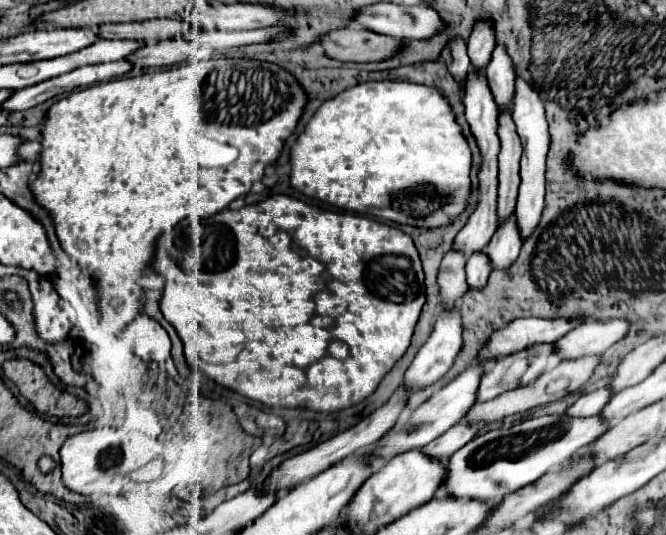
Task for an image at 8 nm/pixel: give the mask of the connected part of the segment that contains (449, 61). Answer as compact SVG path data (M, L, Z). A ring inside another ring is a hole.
M455 39L451 41L443 51L441 51L441 59L445 61L449 73L453 75L453 79L459 83L461 87L461 97L463 97L463 89L465 89L465 81L469 75L469 55L467 55L467 43L463 39Z

